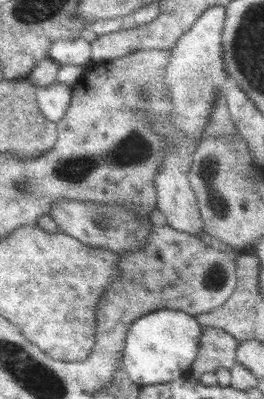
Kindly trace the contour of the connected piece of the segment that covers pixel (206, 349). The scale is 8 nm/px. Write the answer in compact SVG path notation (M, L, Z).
M202 324L201 329L197 357L186 375L196 380L205 373L217 371L220 367L231 370L236 362L236 351L240 344L230 333L222 329Z

